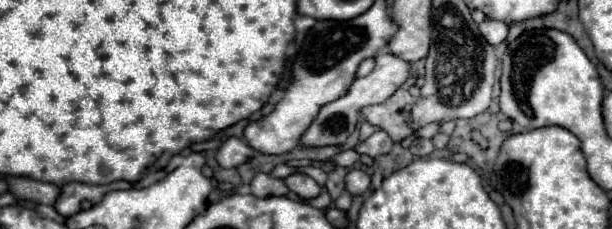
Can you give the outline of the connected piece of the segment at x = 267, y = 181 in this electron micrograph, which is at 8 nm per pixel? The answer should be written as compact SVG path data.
M257 174L251 180L251 194L259 196L259 198L267 198L267 196L285 196L289 190L283 184L283 180L275 180L269 174Z

